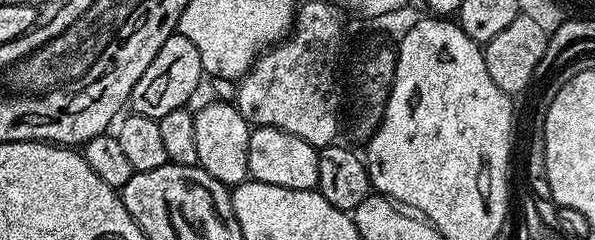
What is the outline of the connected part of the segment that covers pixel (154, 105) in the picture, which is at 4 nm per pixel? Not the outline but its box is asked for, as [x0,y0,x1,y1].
[130,32,204,120]

